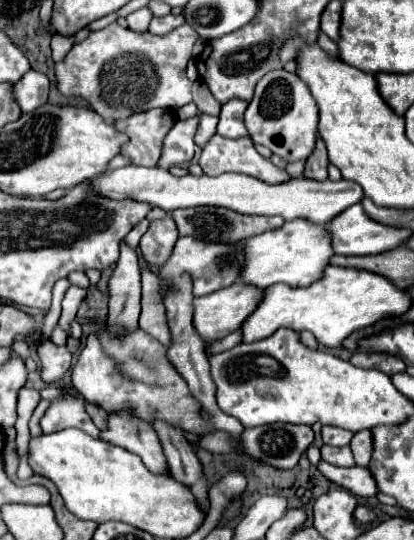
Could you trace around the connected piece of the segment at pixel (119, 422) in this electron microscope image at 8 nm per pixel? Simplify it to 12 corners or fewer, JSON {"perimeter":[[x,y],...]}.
{"perimeter":[[127,413],[109,415],[101,437],[169,473],[159,437]]}

